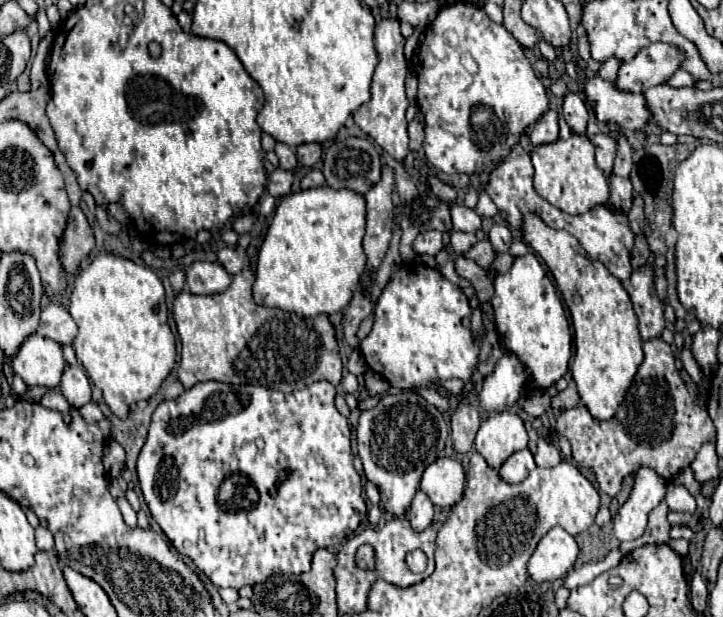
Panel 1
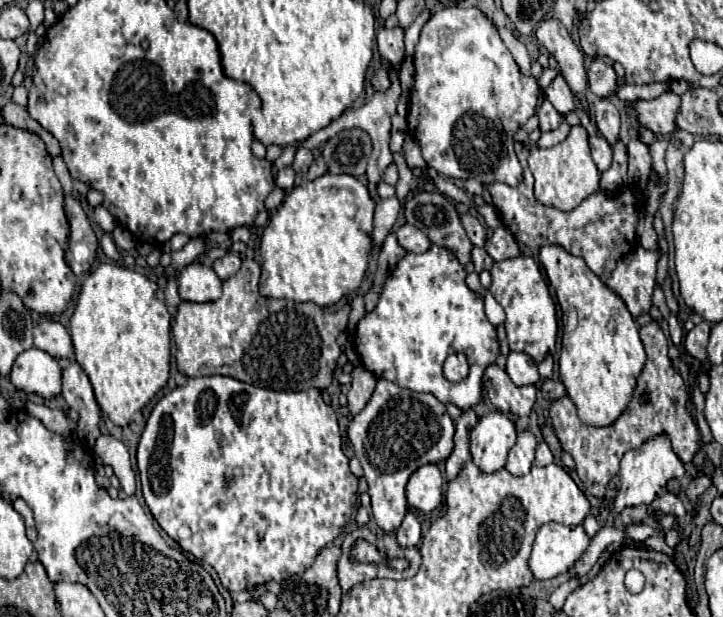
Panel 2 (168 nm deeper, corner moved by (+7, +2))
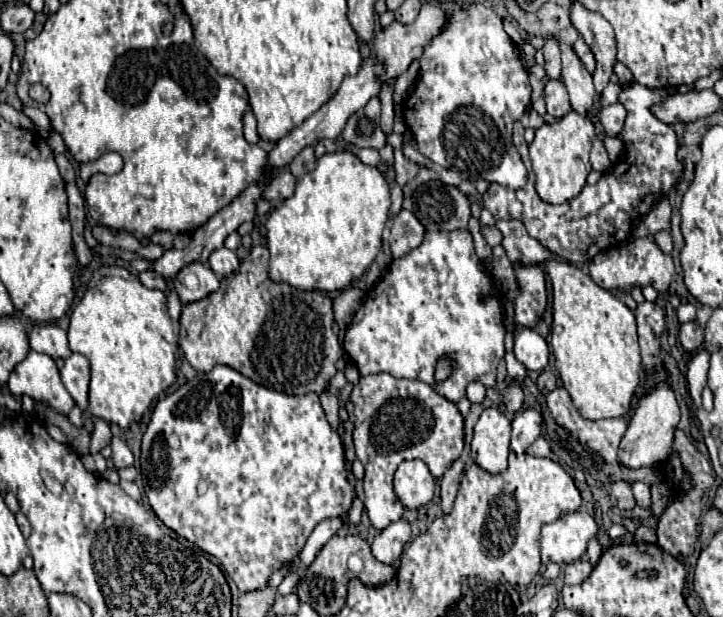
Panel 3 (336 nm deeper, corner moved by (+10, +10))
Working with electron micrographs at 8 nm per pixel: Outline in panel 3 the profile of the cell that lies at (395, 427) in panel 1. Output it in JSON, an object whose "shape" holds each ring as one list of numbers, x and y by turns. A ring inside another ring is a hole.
{"shape":[[377,373,361,377,359,383,351,391,351,401,355,405,355,429,353,429,353,441,357,459,365,467,365,509,369,515,371,525,377,531,383,531,387,525,395,523,403,515,403,505,397,499,393,491,393,473,405,459,421,459,425,465,431,467,431,473,435,479,441,479,445,469,453,465,453,461,461,455,465,445,465,433,463,433,463,415,455,407,455,403,441,397,431,385,411,379,395,379,389,373]]}

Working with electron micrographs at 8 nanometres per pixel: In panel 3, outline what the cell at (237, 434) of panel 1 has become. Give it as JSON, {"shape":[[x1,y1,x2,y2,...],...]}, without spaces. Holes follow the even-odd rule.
{"shape":[[217,365,209,373,199,373,195,379,187,381,177,391,159,397,159,401,157,401,157,405,153,409,151,421,147,425,147,431,143,435,141,475,143,475,145,495,149,499,151,509,155,511,155,515,169,529,173,529,177,535,181,535,187,541,195,543,197,547,201,547,209,555,217,557,221,561,225,573,235,581,235,585,241,591,265,589,269,585,269,577,283,563,289,563,289,561,297,559,297,555,301,553,301,549,303,549,307,537,311,535,311,531,315,529,315,525,321,523,323,519,345,515,349,511,349,507,351,507,353,497,355,497,355,491,353,491,353,485,349,483,349,473,347,473,347,467,345,467,343,443,341,443,339,435,329,427,329,423,325,419,325,411,323,411,323,407,319,403,319,397,315,393,309,393,309,395,303,395,303,397,293,397,293,395,271,391,267,387,261,387,261,385,253,383,251,379,247,379,245,375,237,373,235,369,231,369,227,365],[173,435,179,441,177,445,169,445,171,443,169,439]]}

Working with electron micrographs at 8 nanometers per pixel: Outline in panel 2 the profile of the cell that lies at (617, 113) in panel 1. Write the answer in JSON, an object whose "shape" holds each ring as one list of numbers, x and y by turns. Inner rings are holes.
{"shape":[[672,91,662,93,656,99,638,99,632,103,632,113,636,121,650,129,654,135,670,135,676,131,676,113,680,107,680,97]]}

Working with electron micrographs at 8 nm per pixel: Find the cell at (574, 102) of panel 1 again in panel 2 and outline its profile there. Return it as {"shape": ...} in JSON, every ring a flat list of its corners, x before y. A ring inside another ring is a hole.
{"shape":[[558,75,552,85,546,89,546,97,548,101,554,105,554,109,560,113,560,115,568,115,574,111,574,105,576,105,576,99,574,99,574,93,570,91,568,83,564,81,562,75]]}

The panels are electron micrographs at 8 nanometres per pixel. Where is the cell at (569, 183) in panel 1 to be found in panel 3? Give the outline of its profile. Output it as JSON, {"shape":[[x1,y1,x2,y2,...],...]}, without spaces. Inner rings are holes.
{"shape":[[569,111,565,117,545,123,535,131,535,141,529,145,529,155,535,171,535,189,539,197,547,203,565,203,577,197,591,173,589,165,589,151,591,141,595,137,593,123,579,115,577,111]]}

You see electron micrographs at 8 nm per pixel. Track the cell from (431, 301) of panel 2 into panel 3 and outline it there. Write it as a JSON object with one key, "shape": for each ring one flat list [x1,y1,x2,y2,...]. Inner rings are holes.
{"shape":[[467,229,427,231,417,249,391,263,385,277,367,293,361,309,357,309,353,317,355,319,347,327,343,347,355,361,359,375,389,373,393,377,423,381,453,403,465,397,465,387,472,381,483,379,486,388,496,386,497,366,505,355,501,305,493,291,493,279,475,255,473,239],[447,355,453,359,453,373,443,383,437,383,433,377,435,365]]}

